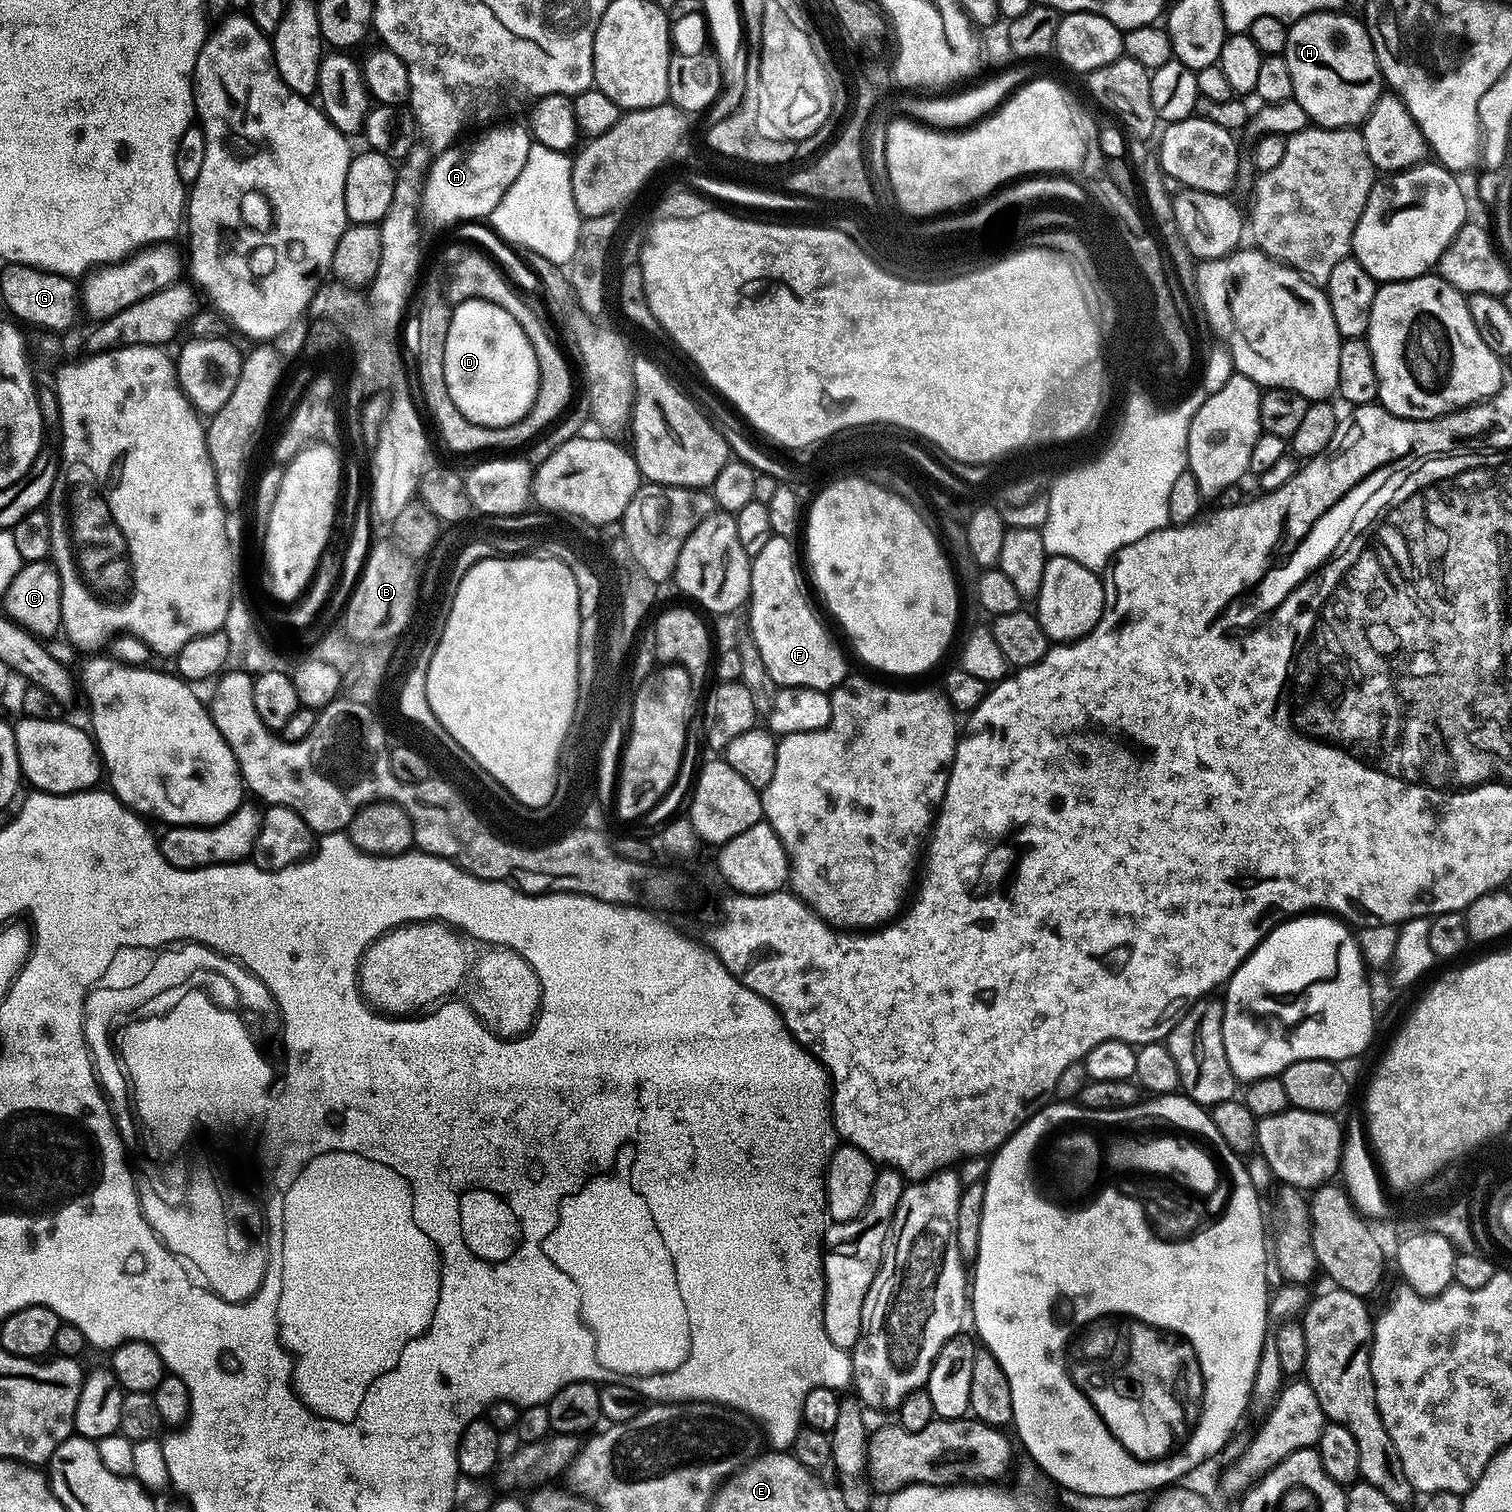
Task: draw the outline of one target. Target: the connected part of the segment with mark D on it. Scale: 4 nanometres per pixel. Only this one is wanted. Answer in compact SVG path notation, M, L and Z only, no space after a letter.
M464 300L450 318L450 330L446 334L446 390L454 398L454 406L462 410L470 422L501 428L521 420L534 406L534 398L540 385L540 367L534 350L515 318L502 306L489 300Z

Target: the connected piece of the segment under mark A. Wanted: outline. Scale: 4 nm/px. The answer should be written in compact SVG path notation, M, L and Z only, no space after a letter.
M499 124L492 126L497 128L484 130L489 132L482 133L477 140L447 148L433 159L436 161L432 169L426 172L426 181L423 183L422 212L425 217L428 215L436 224L453 226L491 217L502 194L506 194L514 178L522 174L522 166L526 166L526 154L530 154L530 146L534 142L525 125L523 128L520 124Z

